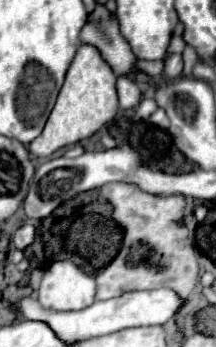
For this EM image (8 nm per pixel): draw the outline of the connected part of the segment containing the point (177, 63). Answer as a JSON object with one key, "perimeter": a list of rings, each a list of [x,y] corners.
{"perimeter":[[[170,55],[164,59],[164,77],[166,79],[178,79],[182,73],[182,55]]]}

